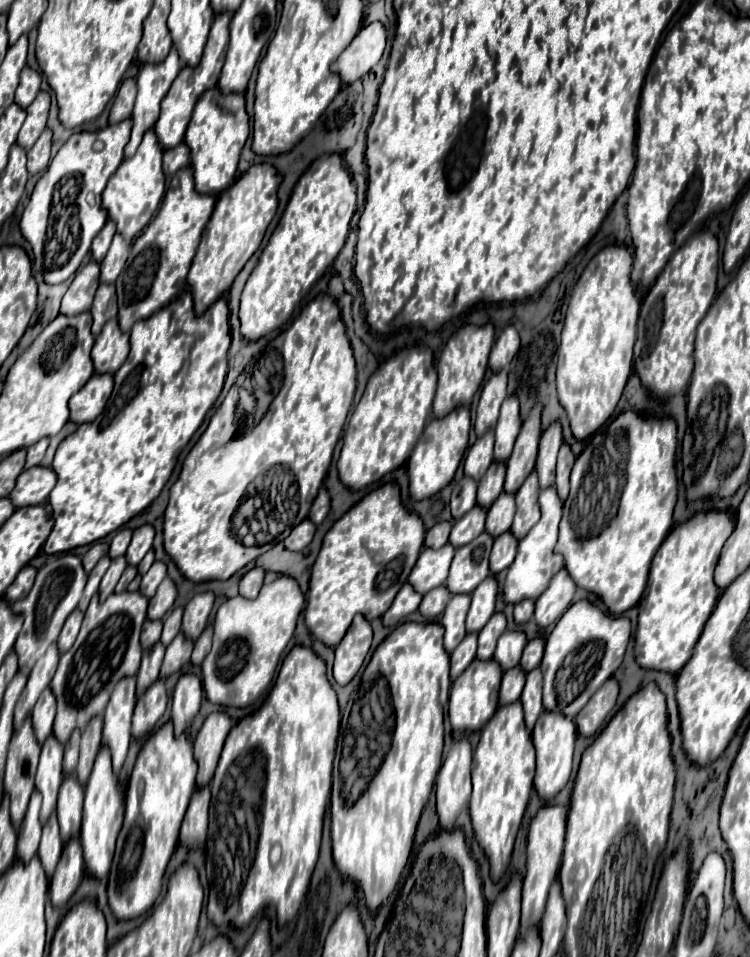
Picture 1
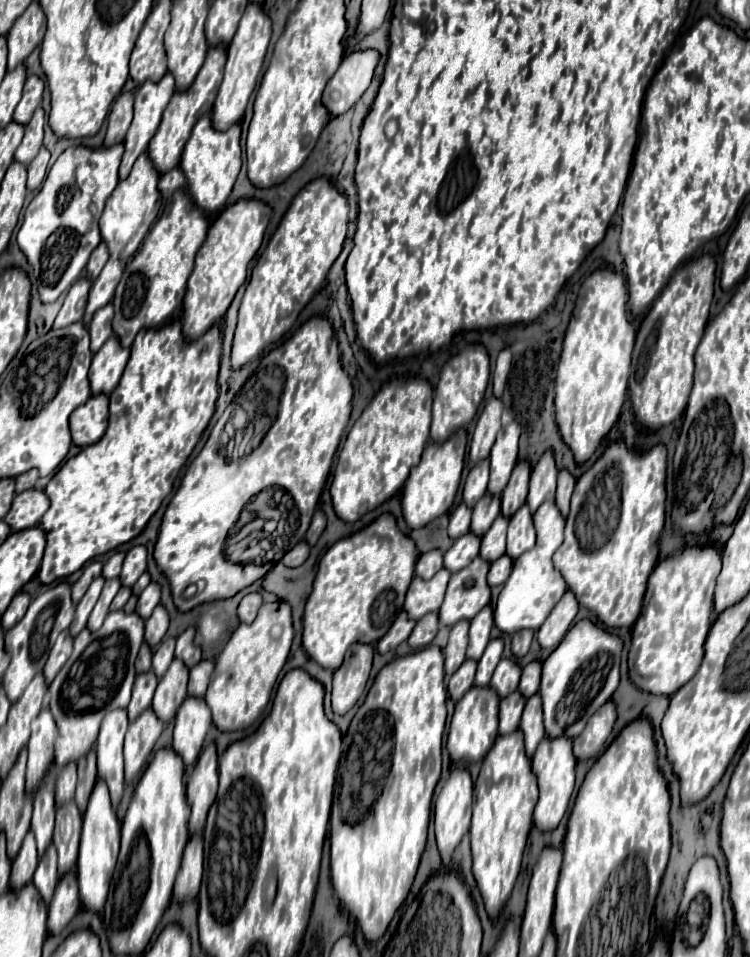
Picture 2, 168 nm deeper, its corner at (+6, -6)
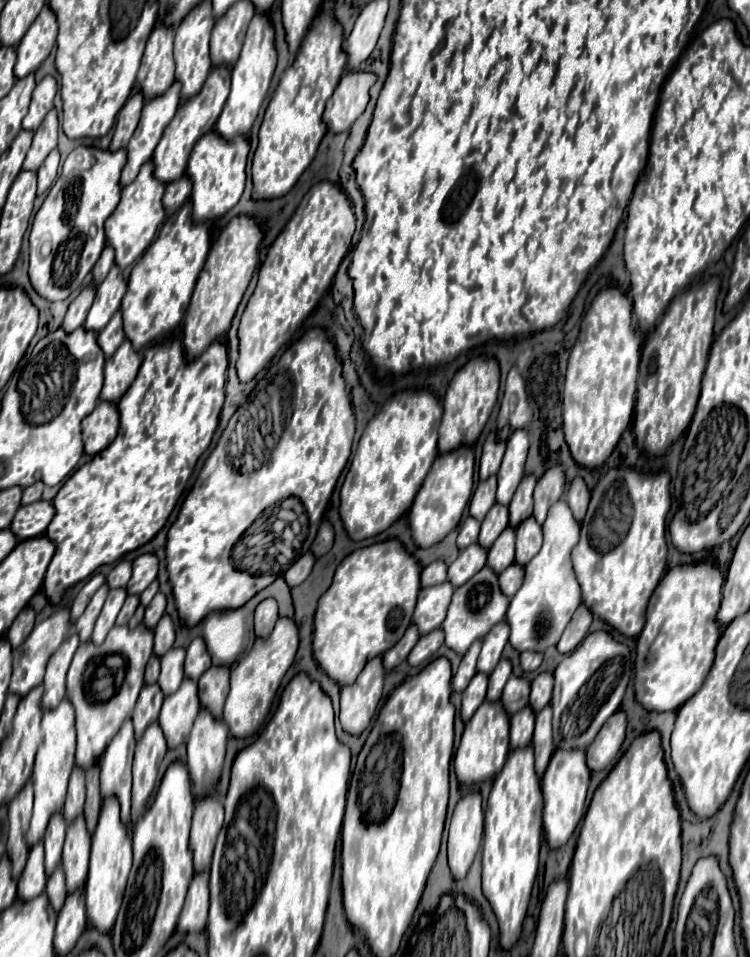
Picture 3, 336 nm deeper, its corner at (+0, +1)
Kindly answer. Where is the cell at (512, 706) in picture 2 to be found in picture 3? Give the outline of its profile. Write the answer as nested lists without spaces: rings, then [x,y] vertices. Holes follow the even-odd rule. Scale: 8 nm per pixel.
[[[524,707],[524,711],[520,711],[520,715],[512,715],[510,719],[510,747],[520,749],[520,747],[528,747],[532,743],[532,735],[534,735],[534,711],[530,707]]]

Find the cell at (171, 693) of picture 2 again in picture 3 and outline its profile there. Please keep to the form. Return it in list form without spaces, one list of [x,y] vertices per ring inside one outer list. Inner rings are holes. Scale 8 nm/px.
[[[184,679],[184,687],[180,687],[176,695],[164,699],[158,719],[168,741],[168,749],[176,749],[186,743],[198,711],[200,703],[196,695],[196,683],[192,683],[192,679]]]

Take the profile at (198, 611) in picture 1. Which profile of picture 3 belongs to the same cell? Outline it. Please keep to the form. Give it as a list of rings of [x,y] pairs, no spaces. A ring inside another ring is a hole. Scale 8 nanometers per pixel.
[[[194,639],[186,651],[186,663],[184,663],[186,677],[192,681],[198,681],[200,675],[210,669],[210,665],[212,665],[212,657],[206,649],[204,639]]]

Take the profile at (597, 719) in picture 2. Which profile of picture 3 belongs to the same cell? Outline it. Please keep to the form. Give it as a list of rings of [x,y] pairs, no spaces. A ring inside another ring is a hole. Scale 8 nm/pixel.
[[[616,711],[616,715],[612,715],[612,719],[608,719],[608,723],[600,729],[596,743],[592,743],[592,747],[588,747],[586,751],[590,771],[604,771],[612,767],[624,743],[624,737],[626,737],[626,715],[624,711]]]

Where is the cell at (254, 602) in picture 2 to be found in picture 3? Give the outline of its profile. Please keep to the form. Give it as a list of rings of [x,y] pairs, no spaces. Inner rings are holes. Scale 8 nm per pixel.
[[[266,599],[262,601],[258,607],[256,607],[256,613],[254,613],[254,623],[256,623],[256,637],[260,639],[266,639],[274,625],[278,621],[278,605],[274,599]]]

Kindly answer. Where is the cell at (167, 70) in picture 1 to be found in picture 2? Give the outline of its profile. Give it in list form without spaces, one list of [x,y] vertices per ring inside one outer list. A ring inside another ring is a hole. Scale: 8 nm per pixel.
[[[166,72],[160,82],[146,80],[134,94],[134,120],[126,134],[126,152],[120,164],[120,178],[126,178],[132,170],[134,160],[148,148],[150,138],[154,136],[162,112],[168,100],[174,94],[174,76]]]

